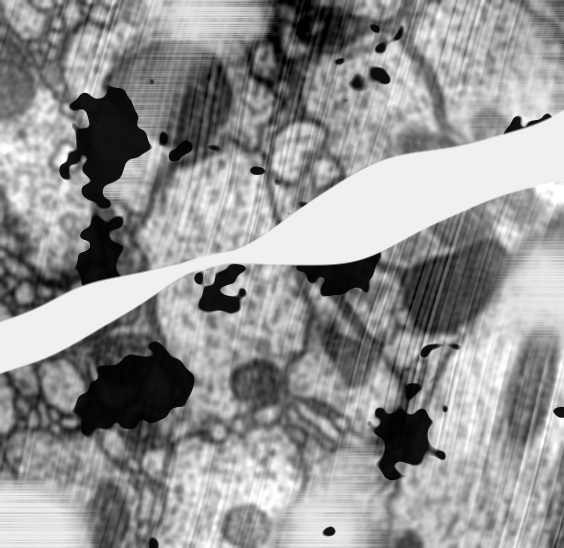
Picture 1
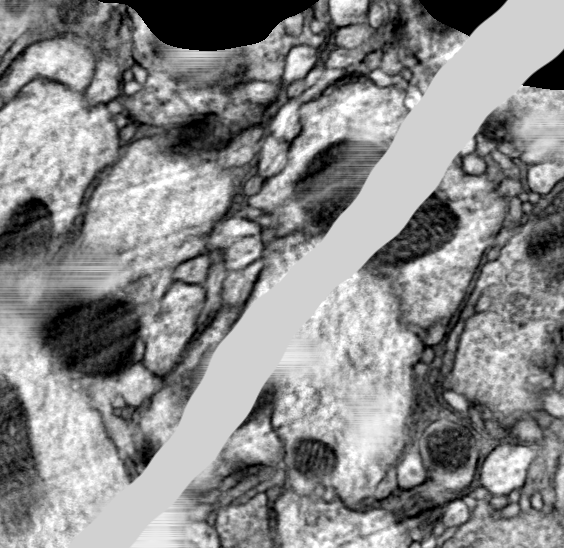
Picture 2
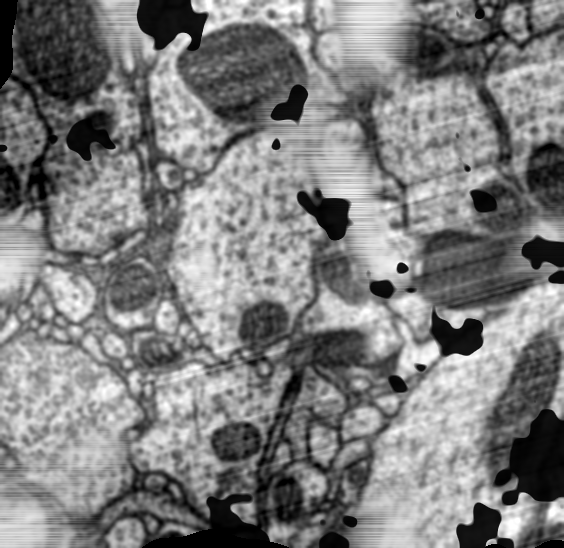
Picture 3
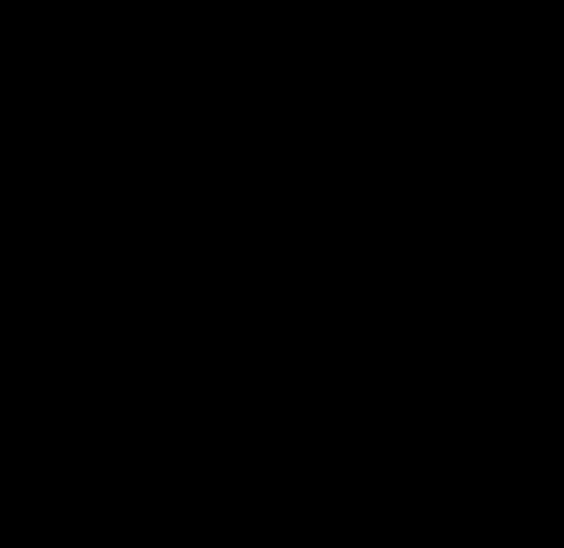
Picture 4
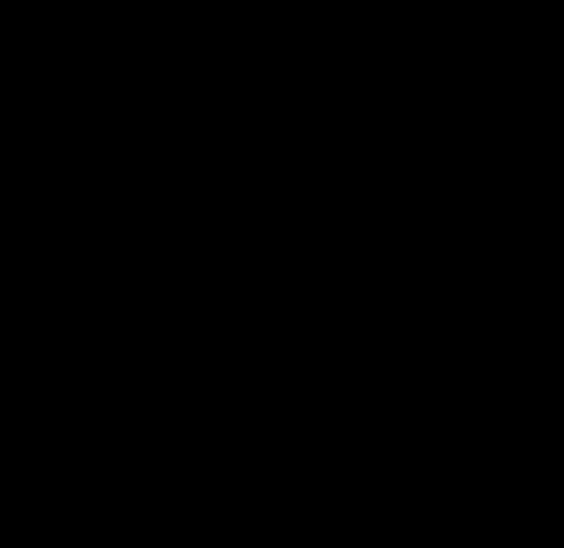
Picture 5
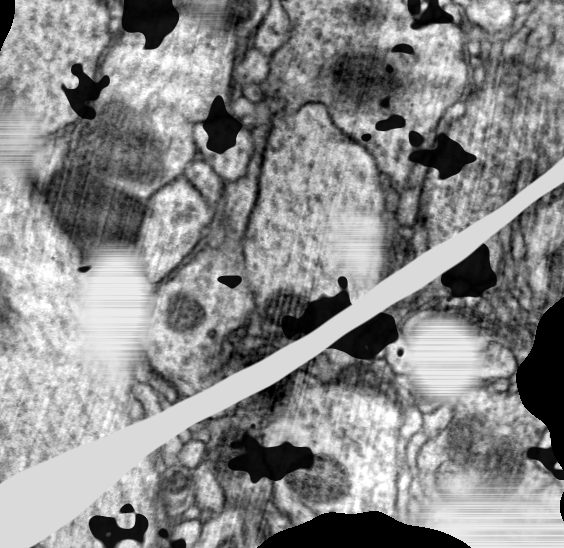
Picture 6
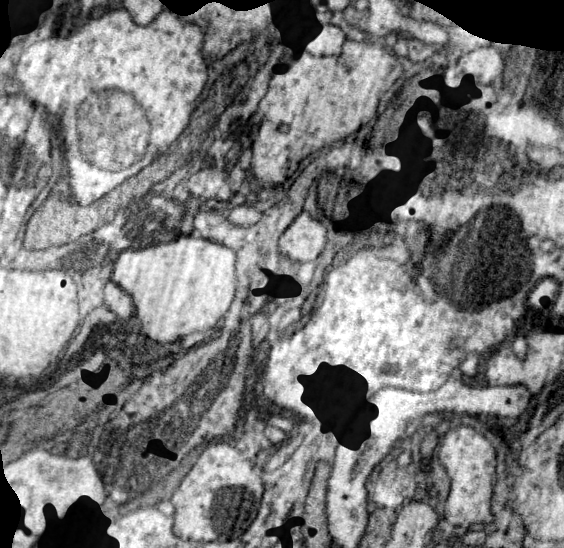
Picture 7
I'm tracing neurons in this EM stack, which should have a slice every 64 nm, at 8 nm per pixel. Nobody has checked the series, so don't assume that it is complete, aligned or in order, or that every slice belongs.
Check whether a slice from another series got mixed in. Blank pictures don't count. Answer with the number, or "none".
7

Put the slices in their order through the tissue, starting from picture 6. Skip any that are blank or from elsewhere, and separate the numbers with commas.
6, 1, 2, 3

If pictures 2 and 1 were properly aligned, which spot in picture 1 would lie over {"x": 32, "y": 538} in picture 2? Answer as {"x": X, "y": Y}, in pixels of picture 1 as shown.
{"x": 500, "y": 510}

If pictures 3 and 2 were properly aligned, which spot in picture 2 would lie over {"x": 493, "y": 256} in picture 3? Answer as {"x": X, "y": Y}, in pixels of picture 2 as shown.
{"x": 75, "y": 325}

